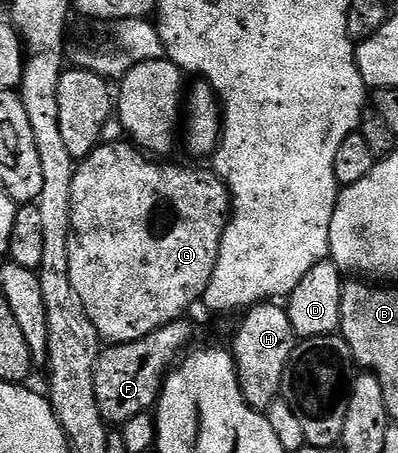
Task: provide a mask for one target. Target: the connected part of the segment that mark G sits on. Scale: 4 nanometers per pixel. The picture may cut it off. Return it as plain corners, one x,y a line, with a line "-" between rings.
102,142
85,160
76,165
77,173
71,188
71,243
69,245
69,273
75,292
83,302
95,330
101,335
102,341
110,345
135,342
171,322
182,319
185,311
193,303
200,301
211,282
211,274
215,274
215,266
219,262
219,250
223,242
223,234
229,225
231,215
231,197
229,187
217,175
216,171
205,168
188,168
185,164
160,164
160,159
146,154
132,142
126,144
108,144

